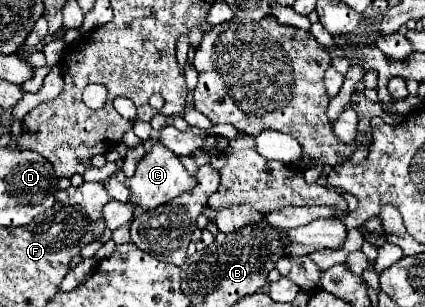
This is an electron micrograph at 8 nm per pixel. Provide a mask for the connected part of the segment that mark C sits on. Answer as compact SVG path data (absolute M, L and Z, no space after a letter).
M155 141L149 149L149 153L137 163L137 171L131 179L127 179L127 187L131 189L131 203L141 205L145 209L153 209L157 205L169 203L173 197L181 195L183 191L191 191L195 187L197 179L189 175L185 165L181 163L179 155L175 155L171 149L167 149L161 141Z

